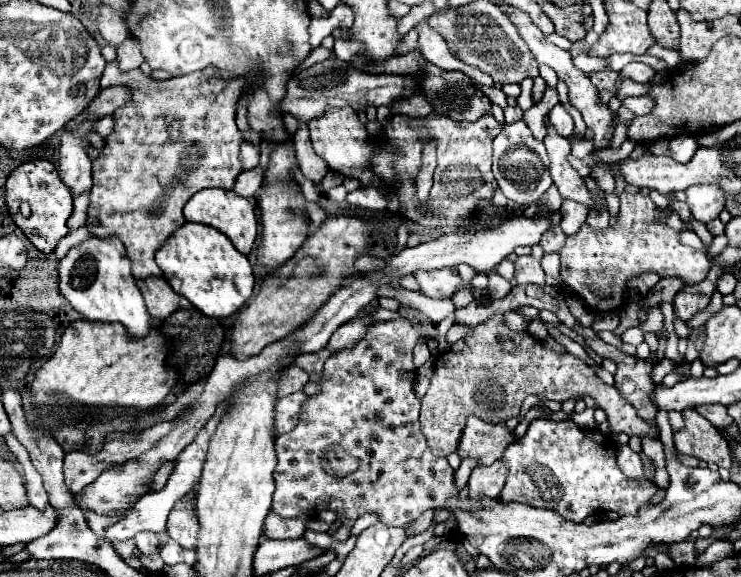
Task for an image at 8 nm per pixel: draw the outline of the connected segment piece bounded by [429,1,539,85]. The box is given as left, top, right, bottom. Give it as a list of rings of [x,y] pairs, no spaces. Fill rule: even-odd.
[[[473,1],[455,9],[437,11],[429,17],[429,25],[447,41],[453,57],[489,73],[497,83],[521,83],[527,77],[535,79],[539,75],[539,65],[515,25],[491,1]]]

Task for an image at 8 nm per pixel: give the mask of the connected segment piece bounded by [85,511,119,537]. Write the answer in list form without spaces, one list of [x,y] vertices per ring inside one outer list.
[[[87,511],[87,513],[85,513],[85,519],[87,519],[89,527],[93,529],[93,533],[95,533],[95,535],[99,535],[99,537],[103,537],[105,527],[107,527],[107,525],[111,525],[113,521],[119,521],[119,515],[113,515],[113,517],[101,517],[101,515],[95,515],[95,513]]]

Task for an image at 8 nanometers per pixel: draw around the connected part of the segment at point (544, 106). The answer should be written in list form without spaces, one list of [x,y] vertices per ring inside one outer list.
[[[547,87],[543,93],[543,99],[541,99],[539,103],[535,103],[529,111],[525,111],[523,121],[529,125],[529,129],[531,129],[531,133],[533,133],[533,137],[535,137],[537,141],[543,141],[543,139],[545,139],[547,129],[545,129],[543,123],[545,123],[551,107],[557,105],[557,103],[559,103],[557,91],[553,91],[553,89]]]

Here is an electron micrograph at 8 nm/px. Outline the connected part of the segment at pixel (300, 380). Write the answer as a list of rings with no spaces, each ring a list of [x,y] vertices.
[[[291,365],[281,375],[281,381],[279,381],[279,393],[281,395],[279,397],[285,397],[285,395],[297,393],[297,391],[303,391],[303,387],[305,387],[307,381],[309,381],[309,375],[303,373],[303,369],[299,369],[297,365]]]

